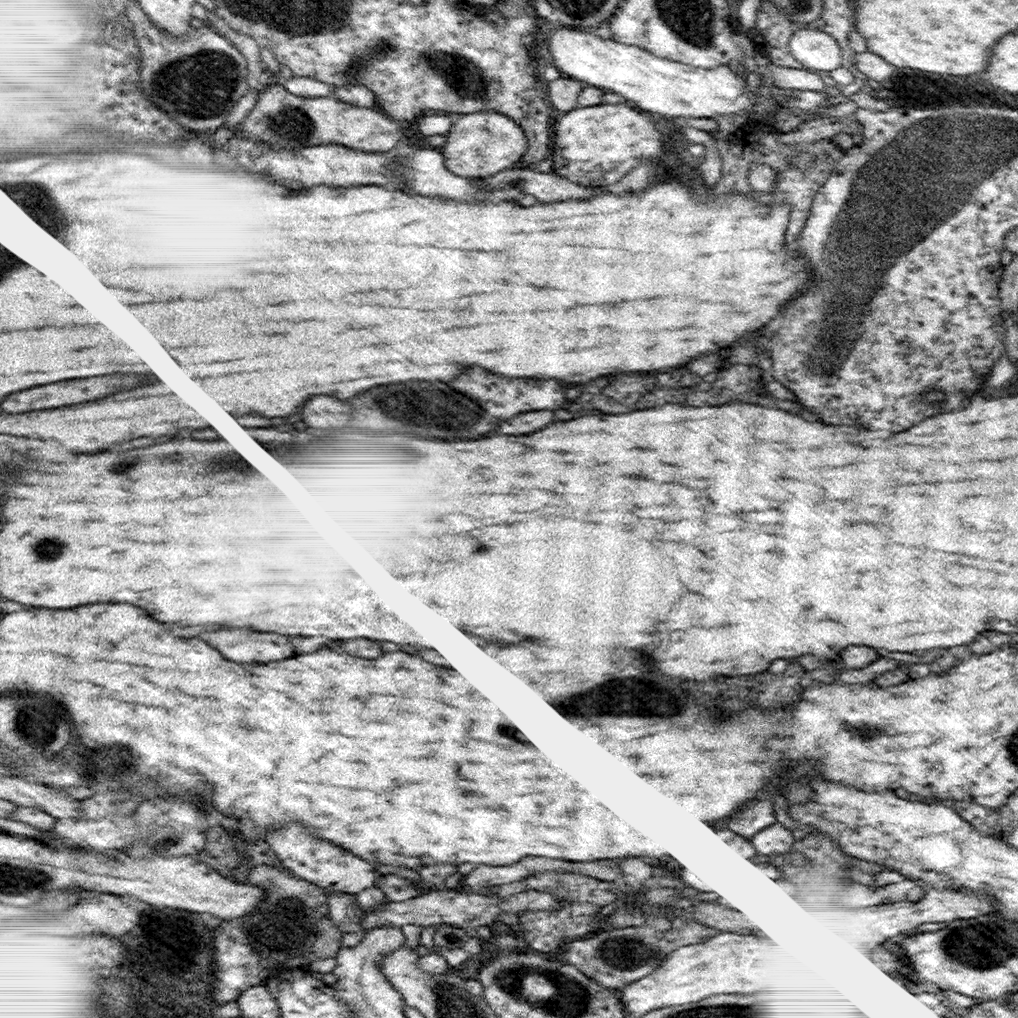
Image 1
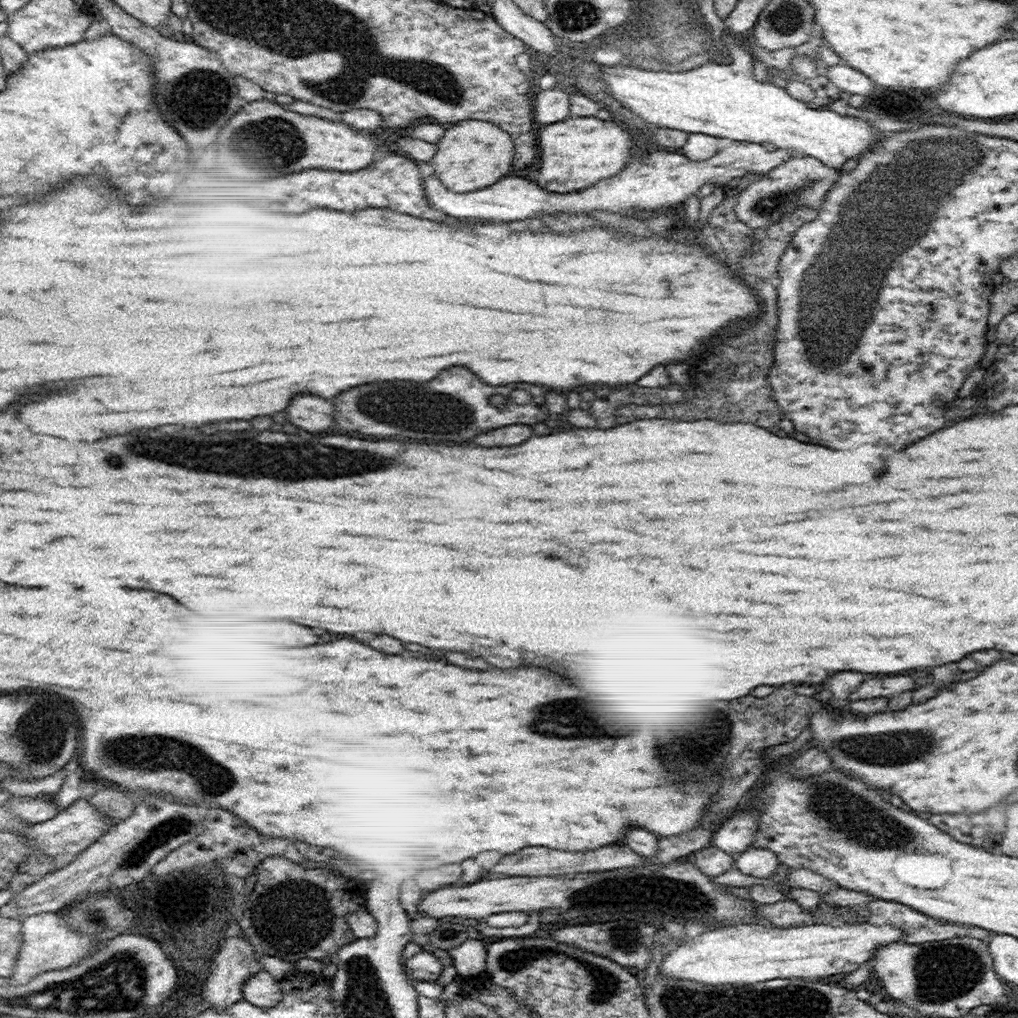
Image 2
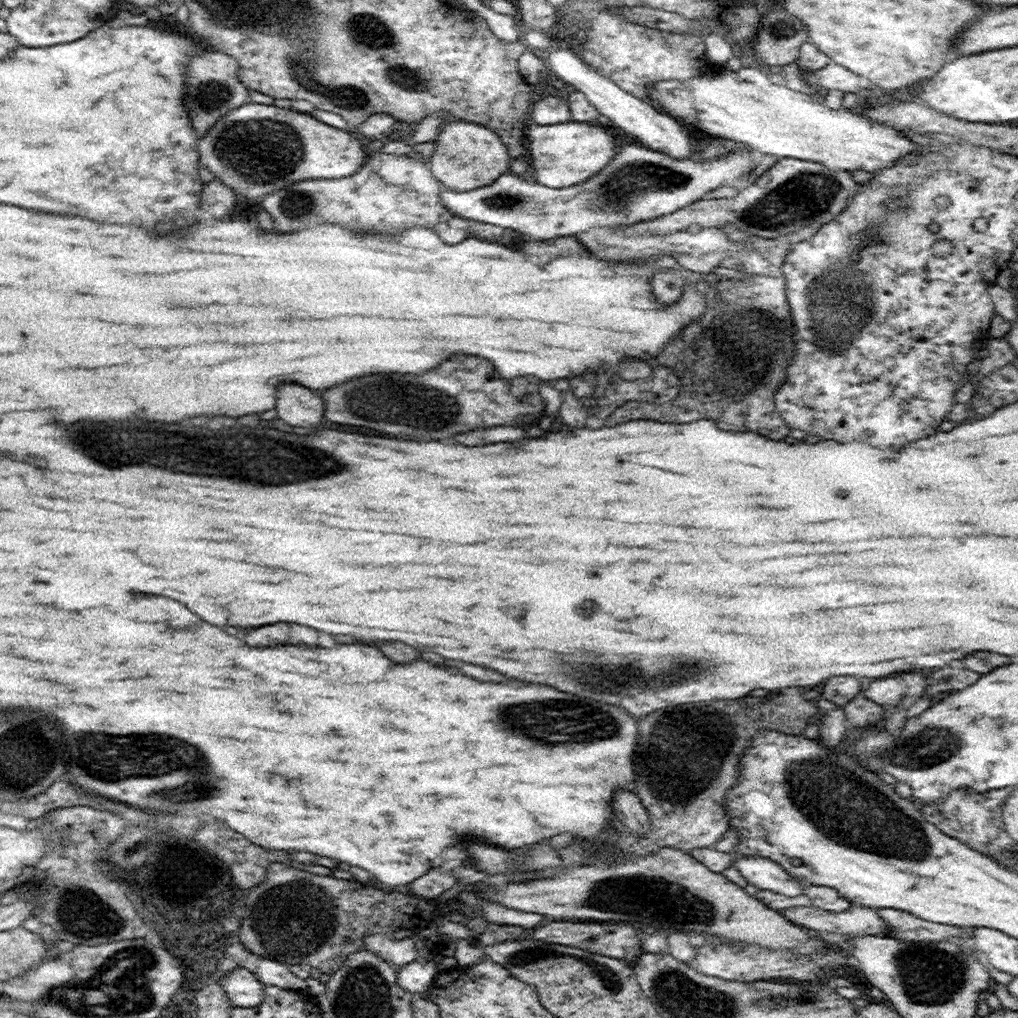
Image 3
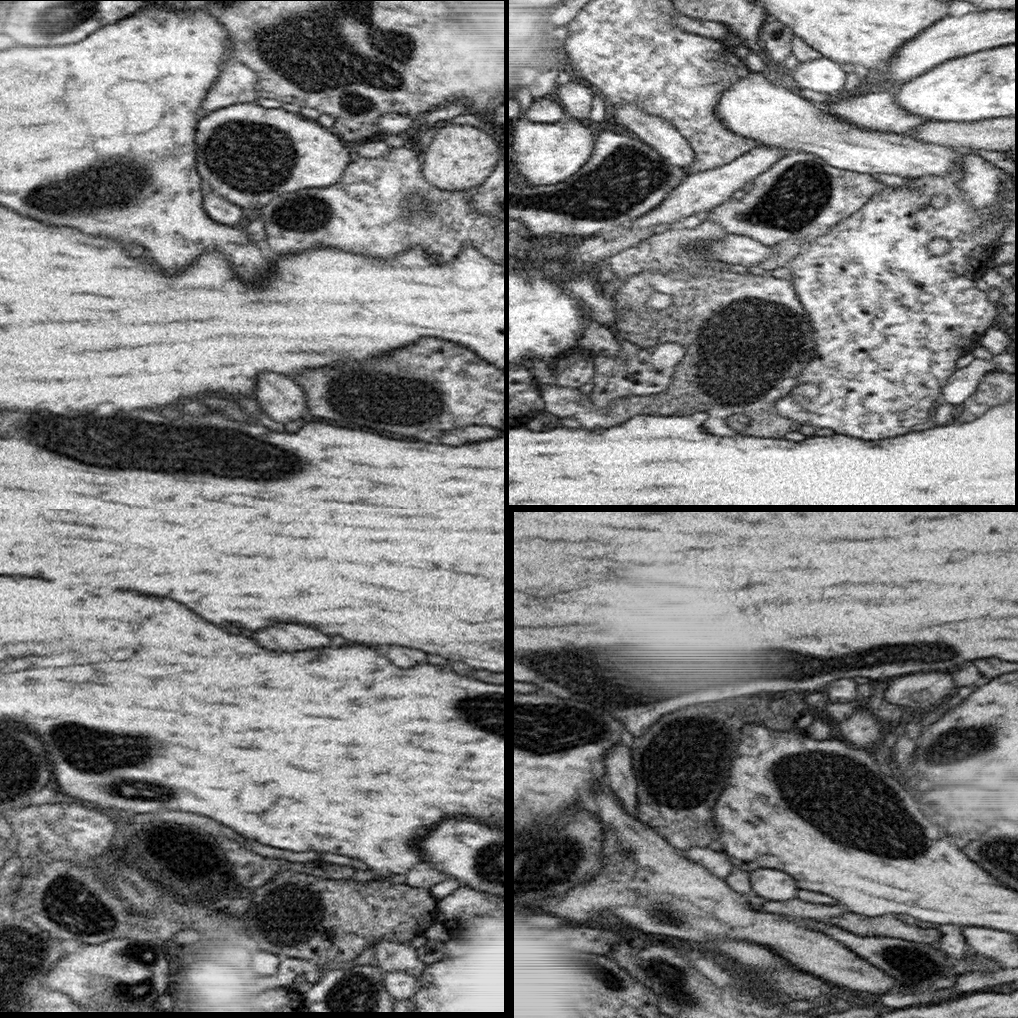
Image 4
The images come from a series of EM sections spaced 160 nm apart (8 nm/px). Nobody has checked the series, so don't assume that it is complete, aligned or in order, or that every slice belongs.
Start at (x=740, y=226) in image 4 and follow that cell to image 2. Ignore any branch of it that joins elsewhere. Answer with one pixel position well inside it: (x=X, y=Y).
(x=802, y=182)

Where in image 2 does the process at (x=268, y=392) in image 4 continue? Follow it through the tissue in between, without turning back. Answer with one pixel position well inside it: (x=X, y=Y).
(x=308, y=412)

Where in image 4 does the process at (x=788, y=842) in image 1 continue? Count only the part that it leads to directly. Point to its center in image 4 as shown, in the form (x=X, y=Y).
(x=773, y=884)

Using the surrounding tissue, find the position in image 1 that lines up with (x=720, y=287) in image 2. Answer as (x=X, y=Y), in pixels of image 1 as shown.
(x=733, y=272)

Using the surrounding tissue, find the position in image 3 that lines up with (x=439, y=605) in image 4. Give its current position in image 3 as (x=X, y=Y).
(x=445, y=611)

